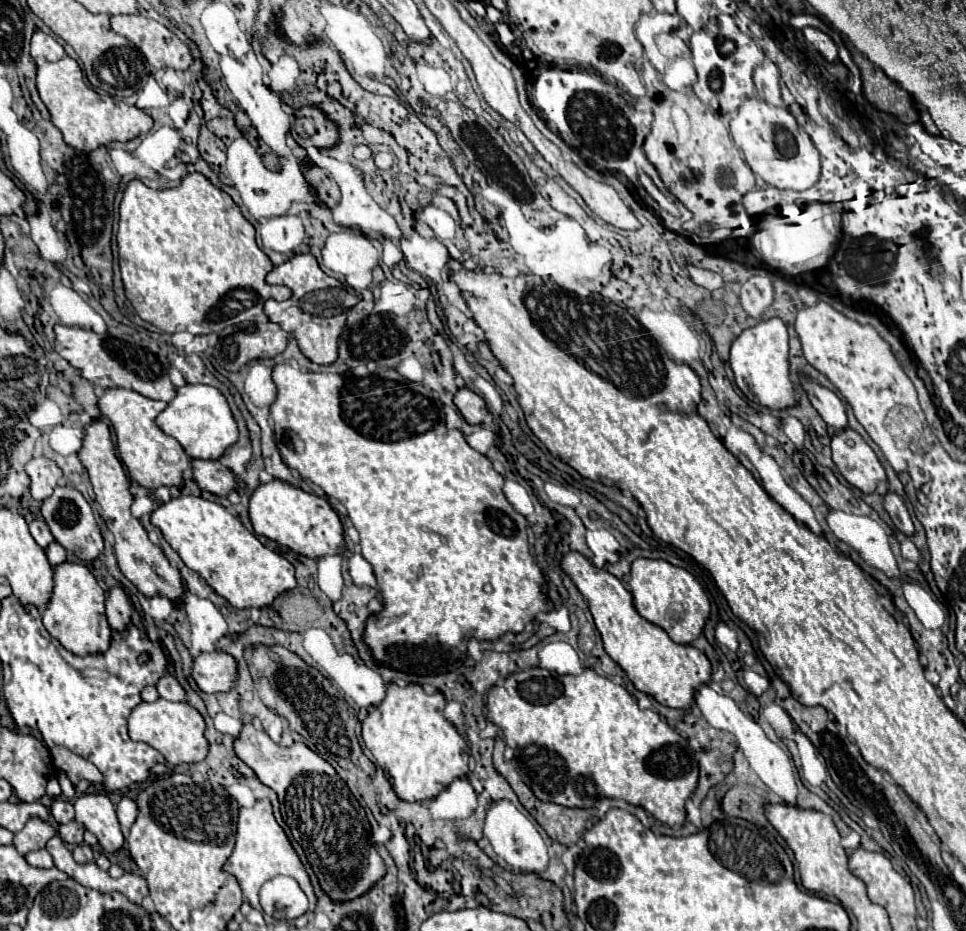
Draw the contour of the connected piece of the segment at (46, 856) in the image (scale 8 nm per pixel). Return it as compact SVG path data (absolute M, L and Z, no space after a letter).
M45 848L29 852L25 858L27 858L27 862L31 866L37 866L37 868L53 868L53 858L51 858L51 854Z

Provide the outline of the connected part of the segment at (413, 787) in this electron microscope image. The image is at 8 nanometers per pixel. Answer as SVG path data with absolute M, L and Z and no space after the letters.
M391 684L385 700L363 720L365 746L389 776L397 796L407 802L423 802L437 796L451 780L465 776L469 770L467 742L443 716L445 704L443 692L427 694L421 684L407 684L405 688Z

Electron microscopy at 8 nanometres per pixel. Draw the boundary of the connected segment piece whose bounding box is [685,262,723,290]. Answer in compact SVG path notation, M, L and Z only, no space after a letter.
M691 262L685 264L685 272L689 274L689 278L695 284L699 284L699 286L703 286L707 290L717 290L717 288L723 286L723 278L719 274L711 272L711 270L705 270L705 268L699 268L699 266L691 264Z

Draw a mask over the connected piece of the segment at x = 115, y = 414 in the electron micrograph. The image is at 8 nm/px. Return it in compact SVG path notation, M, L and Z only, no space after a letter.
M109 388L105 390L105 396L99 398L103 416L107 416L115 428L117 450L129 470L129 476L149 490L155 490L159 486L179 486L183 482L183 472L189 466L189 456L181 448L181 444L161 432L155 424L155 418L159 416L159 412L163 412L165 406L167 402L157 402L123 388Z

